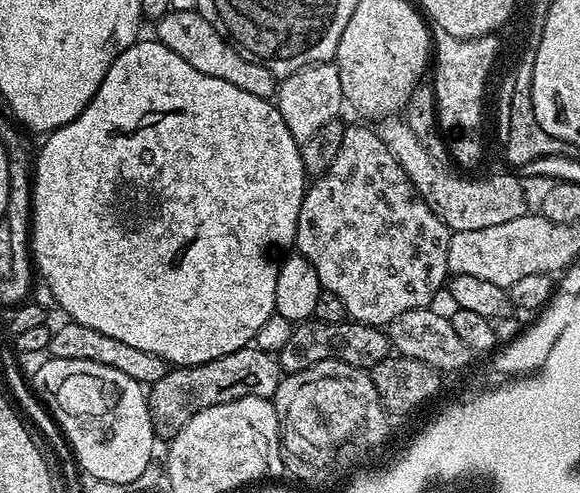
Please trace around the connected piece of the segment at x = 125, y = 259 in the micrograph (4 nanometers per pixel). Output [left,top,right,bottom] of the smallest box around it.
[30,40,309,367]

